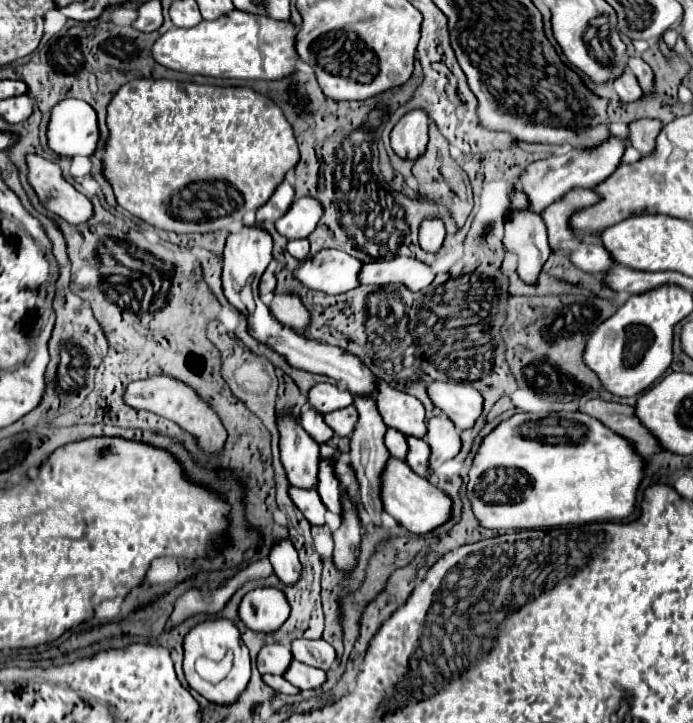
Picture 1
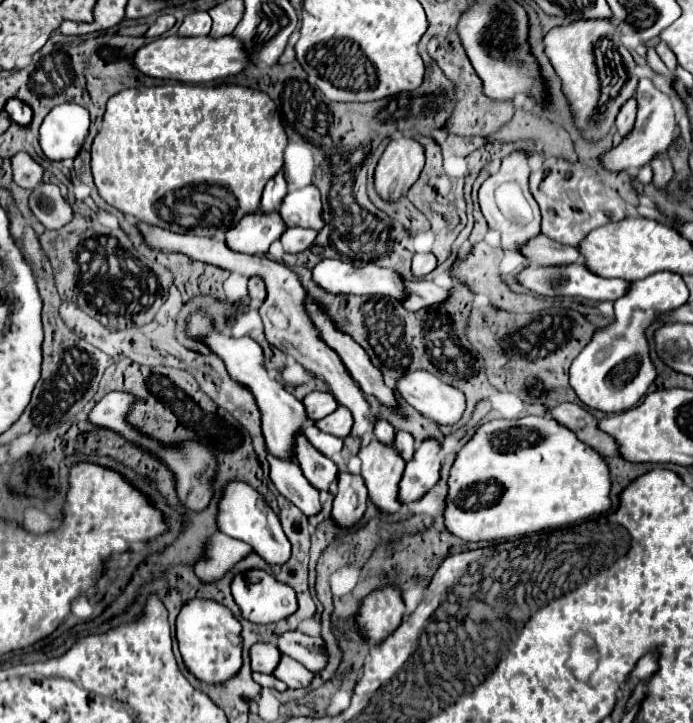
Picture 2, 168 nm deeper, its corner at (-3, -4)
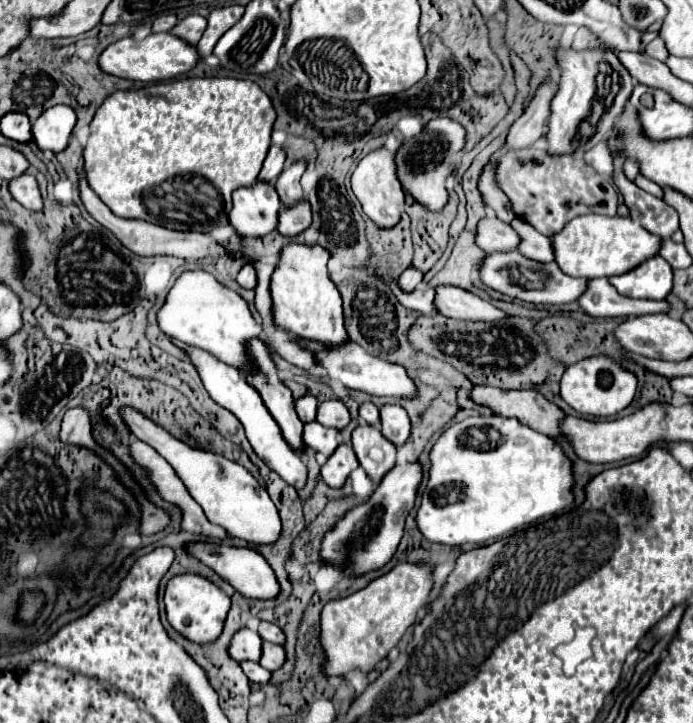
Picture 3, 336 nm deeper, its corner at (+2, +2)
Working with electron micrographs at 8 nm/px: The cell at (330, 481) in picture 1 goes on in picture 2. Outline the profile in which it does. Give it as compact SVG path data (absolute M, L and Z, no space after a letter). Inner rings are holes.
M302 433L296 435L296 439L296 461L304 477L318 491L330 491L330 485L338 479L338 465L326 455L322 455L318 449L314 449Z

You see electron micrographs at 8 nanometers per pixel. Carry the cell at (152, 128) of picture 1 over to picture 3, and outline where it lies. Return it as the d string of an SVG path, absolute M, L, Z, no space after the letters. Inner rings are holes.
M187 77L153 83L137 91L115 91L103 101L91 121L91 135L83 151L83 169L91 189L117 217L141 219L179 231L209 233L229 223L231 193L257 181L271 147L273 123L275 109L271 99L249 79Z

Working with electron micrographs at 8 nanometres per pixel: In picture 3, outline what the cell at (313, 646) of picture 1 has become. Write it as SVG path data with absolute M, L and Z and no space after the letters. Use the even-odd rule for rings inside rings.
M261 621L261 623L259 623L257 633L261 635L261 639L263 639L263 641L277 643L277 645L283 645L283 643L285 643L285 635L283 635L283 631L281 631L281 629L279 629L275 623Z

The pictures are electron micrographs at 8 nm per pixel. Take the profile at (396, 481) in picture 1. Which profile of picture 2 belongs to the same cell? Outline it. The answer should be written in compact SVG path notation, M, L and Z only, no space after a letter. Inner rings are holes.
M376 439L362 447L358 457L362 459L362 477L372 503L384 513L400 511L402 501L398 499L398 489L406 467L404 459L394 447L380 445Z

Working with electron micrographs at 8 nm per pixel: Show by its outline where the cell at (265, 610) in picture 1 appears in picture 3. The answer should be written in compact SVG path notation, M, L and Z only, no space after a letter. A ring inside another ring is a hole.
M187 543L187 549L201 563L209 565L215 573L219 573L227 583L231 583L241 595L255 599L273 599L279 593L279 583L275 579L273 569L265 561L265 557L253 547L233 547L233 545L217 545L217 543Z

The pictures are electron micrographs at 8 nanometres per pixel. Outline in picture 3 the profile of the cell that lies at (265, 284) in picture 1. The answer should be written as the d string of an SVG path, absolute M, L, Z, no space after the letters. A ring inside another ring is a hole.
M245 263L241 267L241 271L237 273L237 283L245 289L253 289L257 285L257 275L255 275L255 267L253 263Z

